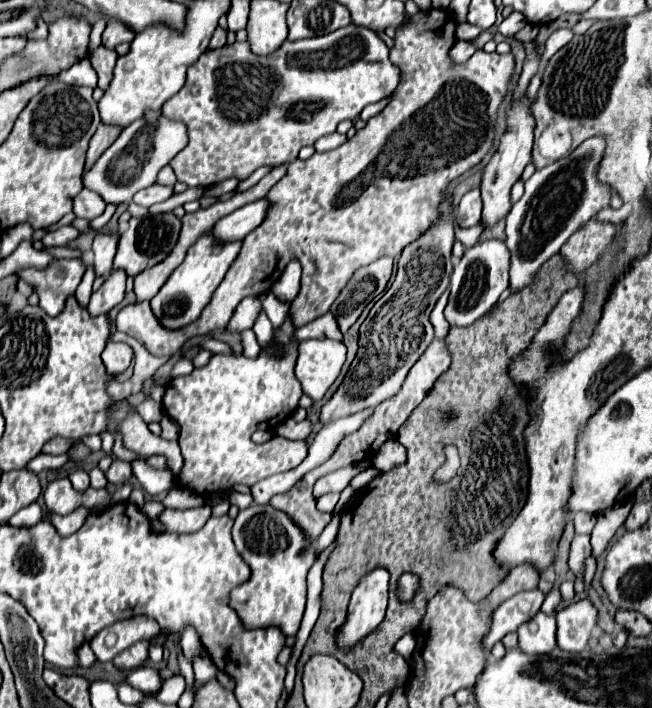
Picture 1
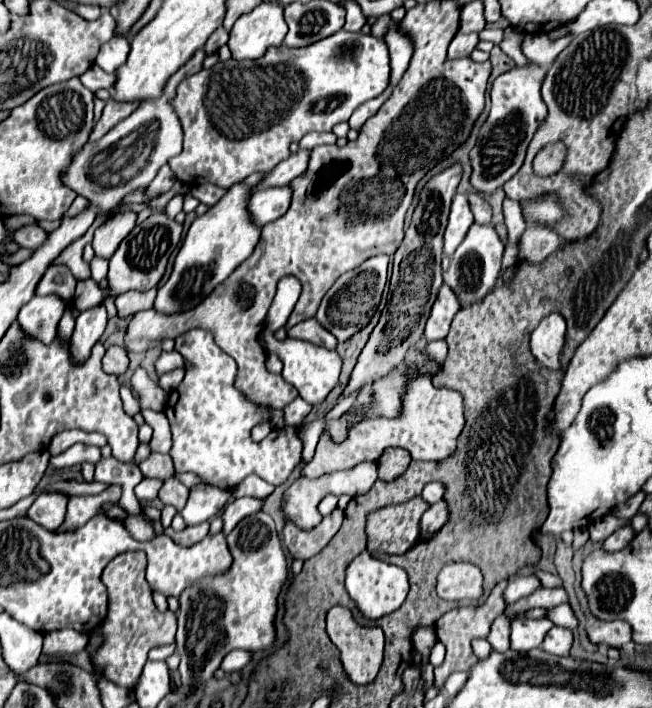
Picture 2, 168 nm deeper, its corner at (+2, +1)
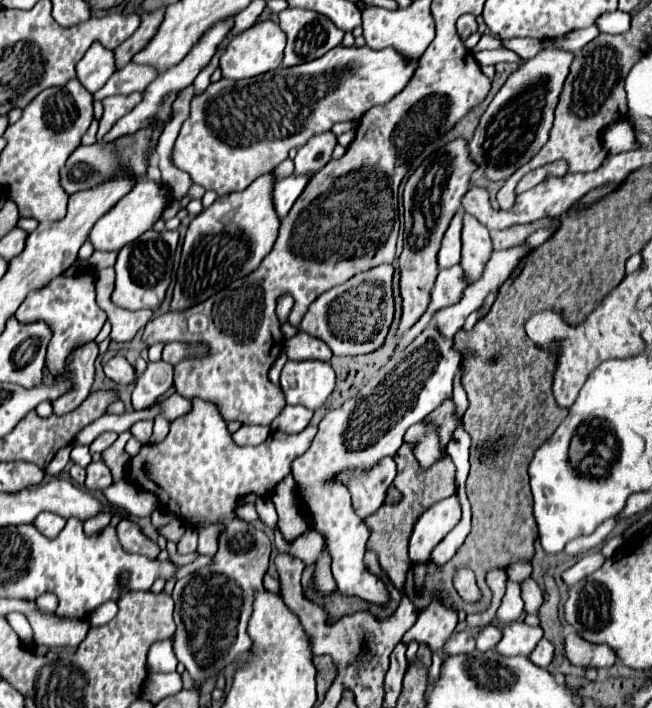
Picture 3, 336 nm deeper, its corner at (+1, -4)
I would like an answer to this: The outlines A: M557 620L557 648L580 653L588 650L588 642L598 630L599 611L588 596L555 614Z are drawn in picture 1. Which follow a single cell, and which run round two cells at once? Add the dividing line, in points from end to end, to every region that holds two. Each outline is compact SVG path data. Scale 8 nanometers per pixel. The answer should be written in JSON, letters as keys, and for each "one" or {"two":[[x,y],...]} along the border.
{"A":"one"}

